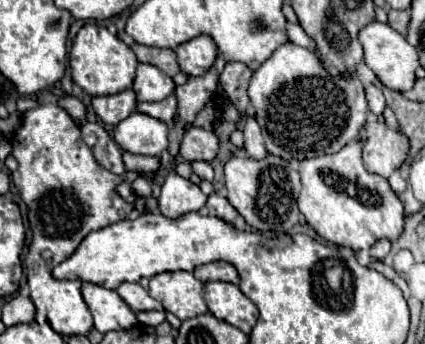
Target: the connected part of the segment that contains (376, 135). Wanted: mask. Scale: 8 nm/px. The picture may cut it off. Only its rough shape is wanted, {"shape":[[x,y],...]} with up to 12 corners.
{"shape":[[367,122],[365,168],[383,178],[403,164],[407,136]]}

